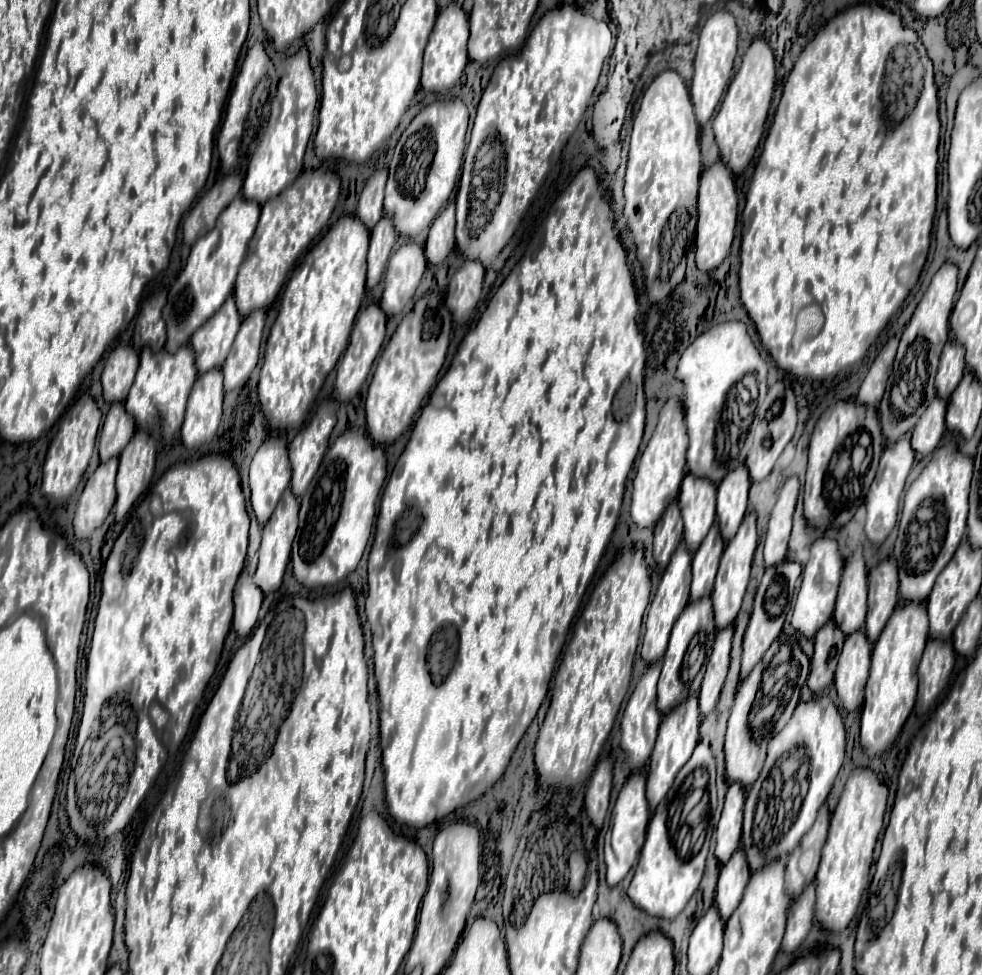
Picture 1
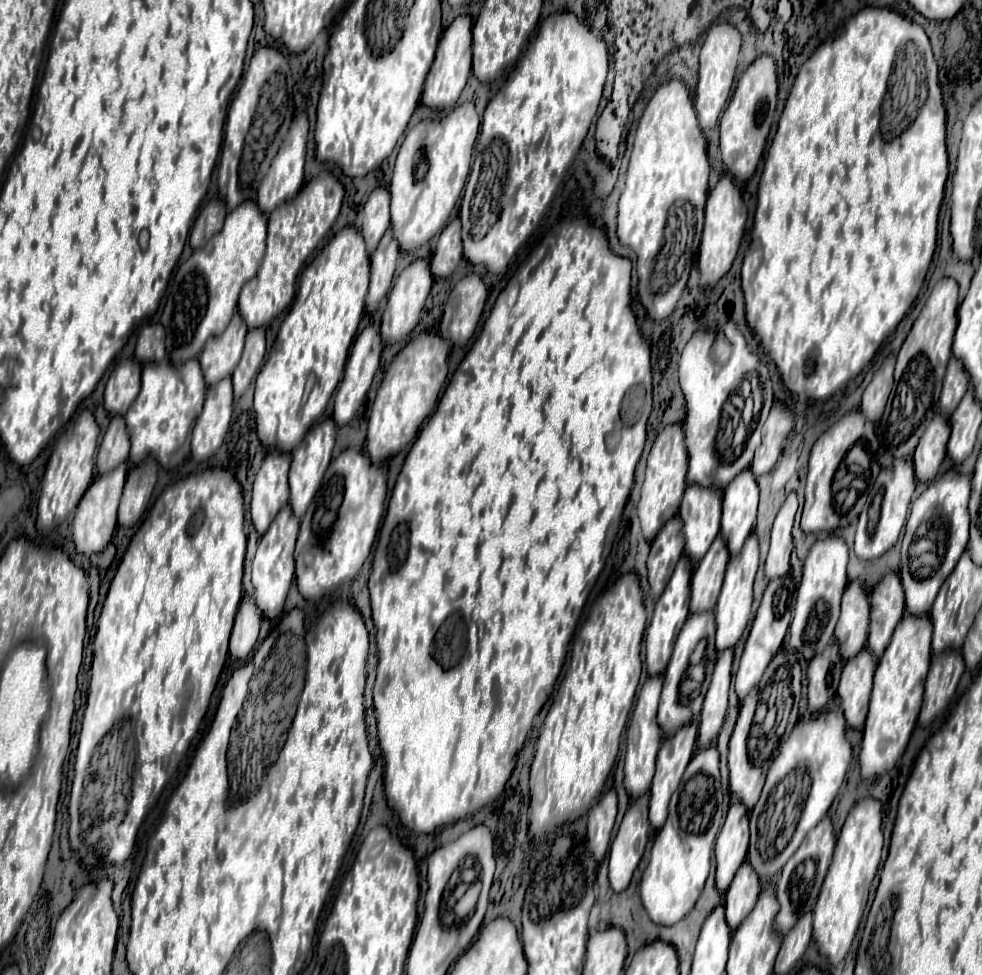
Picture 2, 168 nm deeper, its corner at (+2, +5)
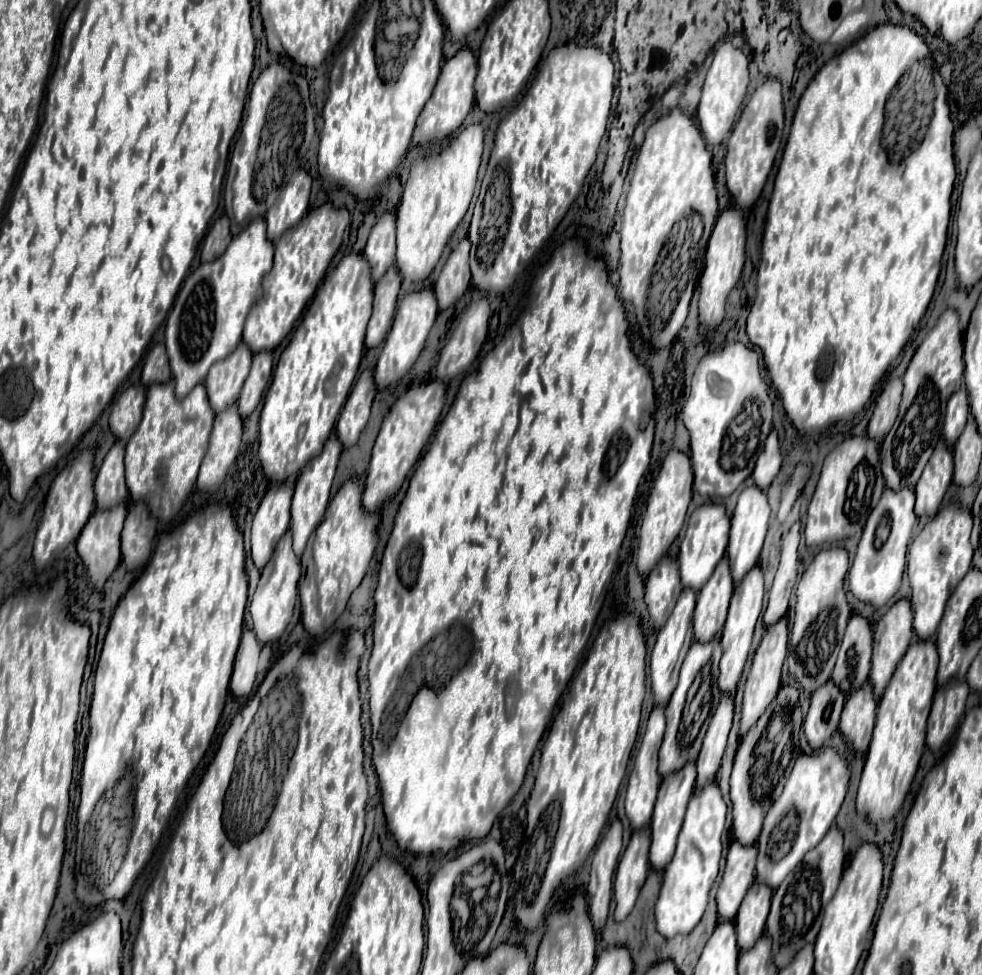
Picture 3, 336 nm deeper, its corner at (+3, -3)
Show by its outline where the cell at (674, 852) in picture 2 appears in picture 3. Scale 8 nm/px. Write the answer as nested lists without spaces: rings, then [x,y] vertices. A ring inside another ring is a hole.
[[[709,784],[707,788],[703,788],[703,792],[697,790],[687,808],[685,824],[681,828],[677,842],[677,852],[671,864],[665,868],[663,886],[655,906],[657,930],[665,938],[689,934],[703,918],[703,912],[709,902],[709,890],[719,874],[719,862],[723,852],[721,844],[723,824],[725,824],[725,802],[721,798],[721,790],[717,788],[717,784]]]

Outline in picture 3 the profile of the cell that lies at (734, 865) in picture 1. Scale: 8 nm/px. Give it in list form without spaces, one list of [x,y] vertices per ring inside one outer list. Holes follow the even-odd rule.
[[[755,882],[735,918],[735,928],[737,928],[737,942],[741,950],[749,950],[755,946],[755,942],[763,936],[765,932],[765,922],[767,914],[771,908],[771,896],[773,890],[767,884]]]

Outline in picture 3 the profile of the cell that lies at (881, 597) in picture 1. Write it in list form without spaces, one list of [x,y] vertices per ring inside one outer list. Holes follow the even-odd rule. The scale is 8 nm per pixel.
[[[909,600],[893,604],[875,624],[873,634],[873,668],[869,682],[877,698],[885,692],[897,664],[913,640],[913,610]]]

